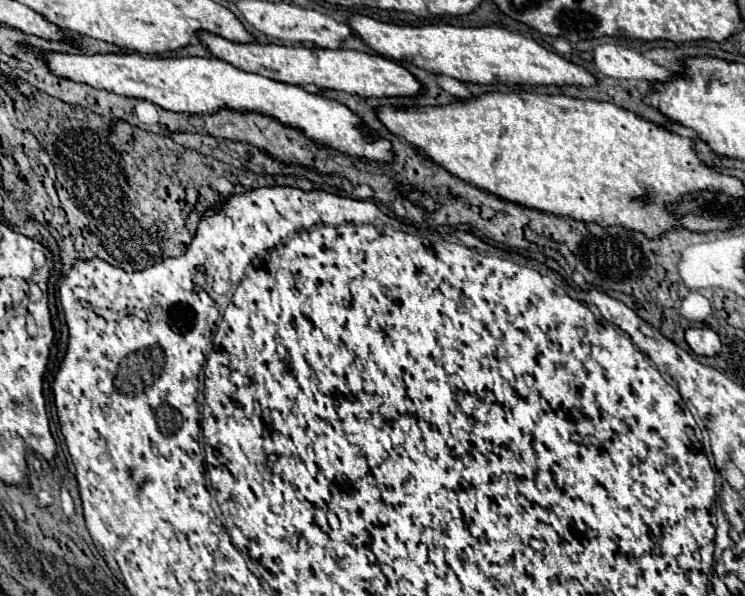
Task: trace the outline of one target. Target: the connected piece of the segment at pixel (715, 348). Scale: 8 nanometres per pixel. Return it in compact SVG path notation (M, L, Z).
M701 327L701 329L687 329L685 331L685 341L689 343L689 347L693 349L695 355L707 355L713 357L721 351L721 341L719 335L709 329L709 327Z

